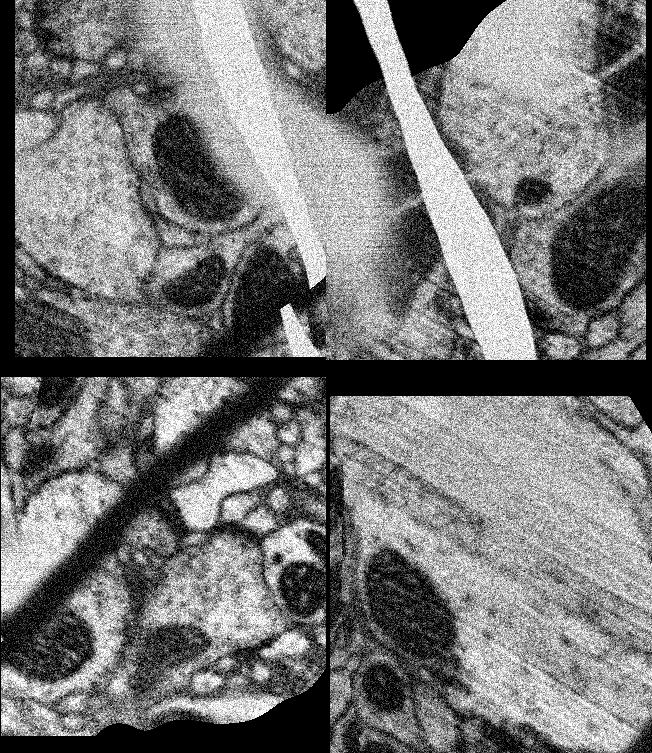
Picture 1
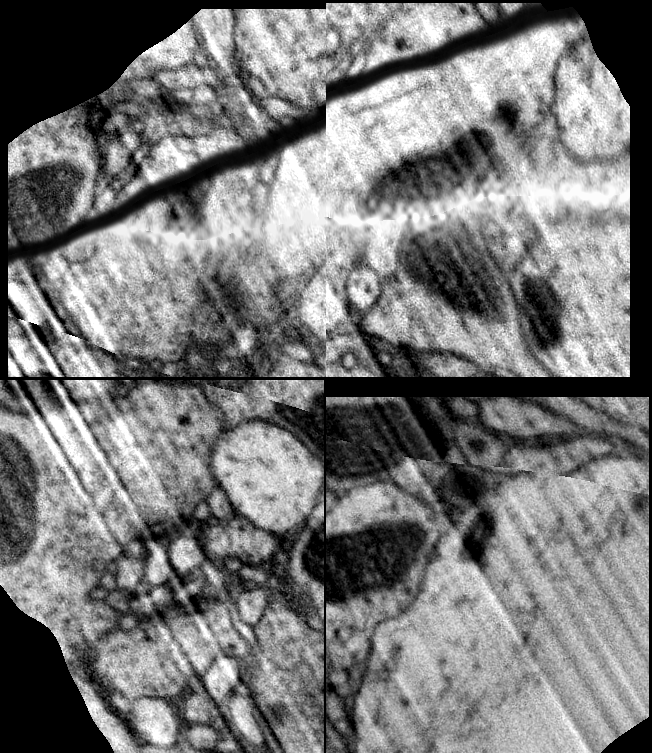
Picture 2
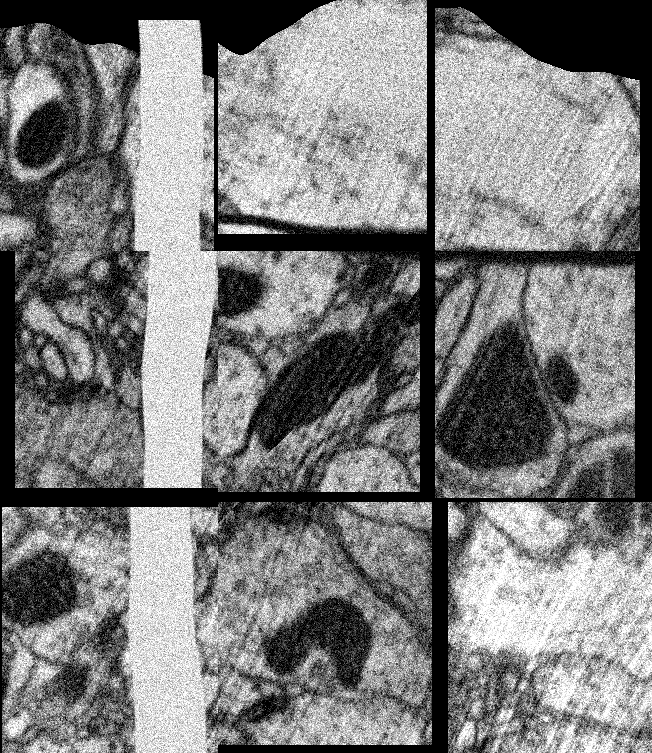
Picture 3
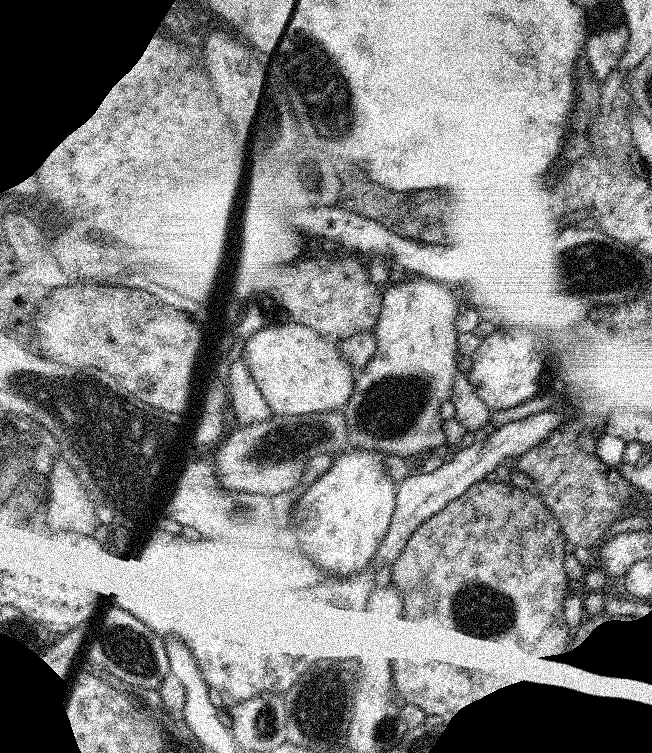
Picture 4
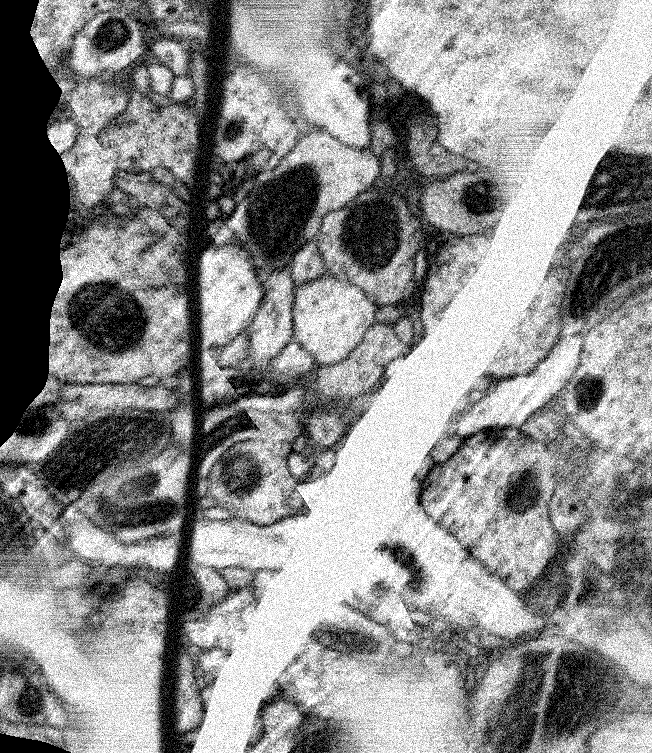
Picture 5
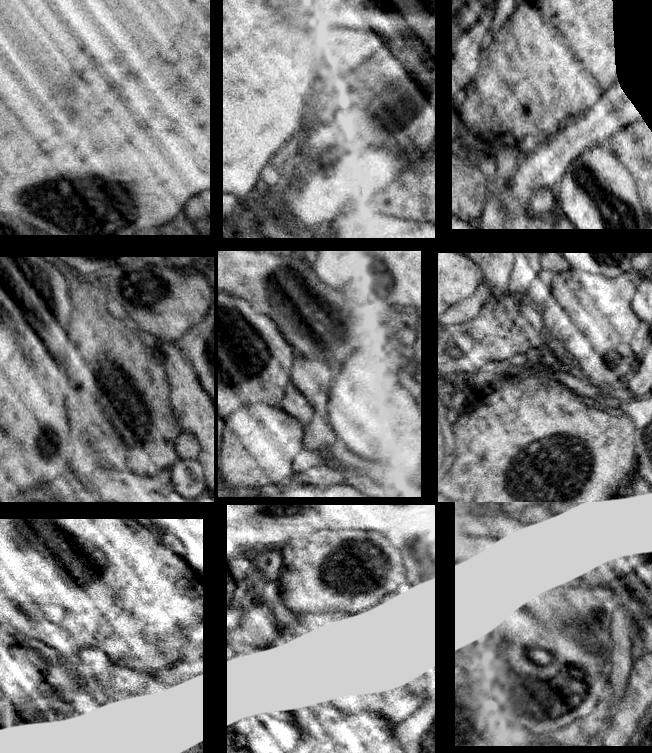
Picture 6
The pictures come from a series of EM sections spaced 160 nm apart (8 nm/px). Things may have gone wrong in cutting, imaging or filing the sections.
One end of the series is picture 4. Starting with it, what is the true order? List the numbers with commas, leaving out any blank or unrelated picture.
4, 5, 6, 1, 3, 2

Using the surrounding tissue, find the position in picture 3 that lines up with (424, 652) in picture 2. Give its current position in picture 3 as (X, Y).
(272, 187)

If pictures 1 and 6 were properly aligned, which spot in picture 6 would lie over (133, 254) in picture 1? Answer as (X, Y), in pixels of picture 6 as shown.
(400, 738)

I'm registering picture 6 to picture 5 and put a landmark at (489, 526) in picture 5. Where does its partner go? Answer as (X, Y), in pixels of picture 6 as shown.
(116, 608)

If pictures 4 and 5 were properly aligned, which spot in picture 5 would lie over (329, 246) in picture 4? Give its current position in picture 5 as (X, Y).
(415, 220)

